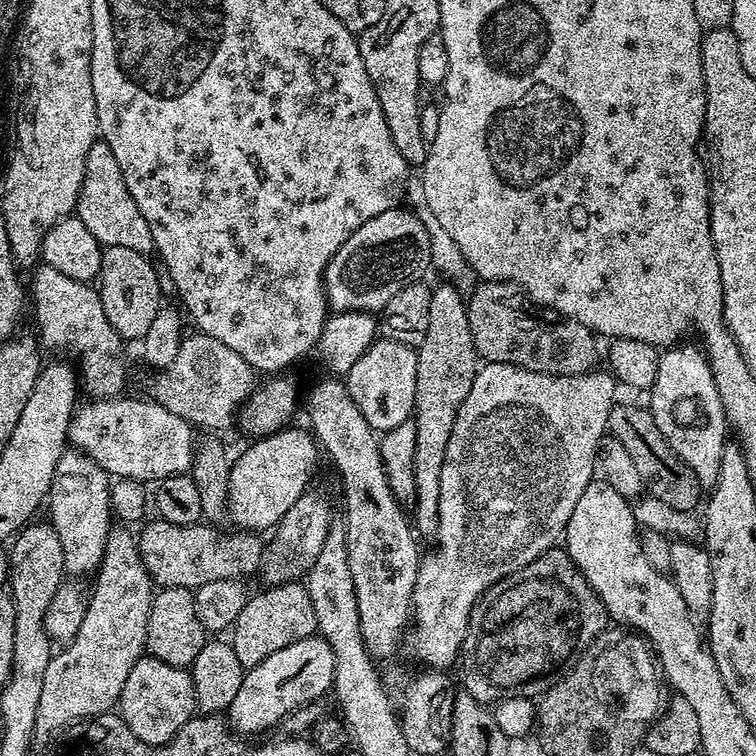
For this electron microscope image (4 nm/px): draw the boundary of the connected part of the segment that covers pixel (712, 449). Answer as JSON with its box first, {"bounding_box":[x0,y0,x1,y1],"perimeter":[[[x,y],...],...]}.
{"bounding_box":[651,346,730,490],"perimeter":[[[673,346],[660,352],[658,362],[658,378],[654,378],[652,389],[653,402],[651,414],[654,426],[662,430],[662,438],[674,450],[674,454],[686,466],[690,466],[692,473],[698,478],[701,489],[710,490],[718,482],[718,466],[722,466],[722,450],[730,436],[728,419],[722,410],[722,398],[718,398],[718,386],[714,386],[714,374],[708,365],[708,357],[685,346]]]}

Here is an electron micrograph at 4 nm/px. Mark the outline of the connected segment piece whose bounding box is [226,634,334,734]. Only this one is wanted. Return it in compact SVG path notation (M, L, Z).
M319 634L307 636L258 662L258 666L247 669L242 678L242 687L238 689L238 695L234 702L230 702L226 713L226 719L233 732L243 734L243 732L264 732L267 728L279 725L288 719L288 715L294 710L298 710L304 704L311 704L319 701L320 695L331 689L334 678L334 650Z

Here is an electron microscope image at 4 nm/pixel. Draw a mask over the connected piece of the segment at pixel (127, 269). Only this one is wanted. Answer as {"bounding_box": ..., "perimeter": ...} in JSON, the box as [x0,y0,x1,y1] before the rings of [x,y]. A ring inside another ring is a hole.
{"bounding_box":[98,246,162,342],"perimeter":[[[126,246],[104,248],[98,291],[102,310],[106,310],[106,318],[120,335],[121,341],[140,342],[162,307],[161,290],[158,278],[155,277],[155,263],[149,257],[138,254],[138,250],[129,250]]]}

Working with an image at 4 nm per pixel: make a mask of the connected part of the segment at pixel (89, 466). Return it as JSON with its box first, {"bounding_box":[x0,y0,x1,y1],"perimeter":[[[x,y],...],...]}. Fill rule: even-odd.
{"bounding_box":[46,450,114,578],"perimeter":[[[66,450],[54,466],[54,482],[48,491],[46,512],[50,517],[52,529],[62,542],[64,571],[69,577],[81,578],[95,573],[102,562],[108,530],[114,523],[112,503],[110,502],[110,477],[89,456],[83,452]]]}

